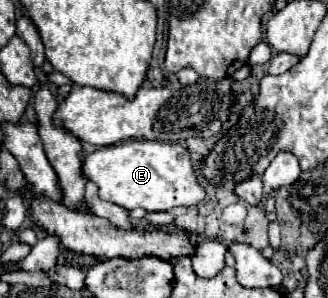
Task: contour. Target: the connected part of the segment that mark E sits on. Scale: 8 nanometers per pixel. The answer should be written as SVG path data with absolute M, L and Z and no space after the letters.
M127 141L127 143L117 143L111 147L101 147L95 153L91 153L85 161L83 161L83 175L91 181L97 183L99 187L99 197L103 201L115 203L127 211L141 207L147 213L155 213L155 211L171 211L175 207L191 207L197 205L201 201L205 201L205 189L203 185L197 181L197 169L195 169L195 161L191 159L189 151L177 143L163 143L163 141Z

